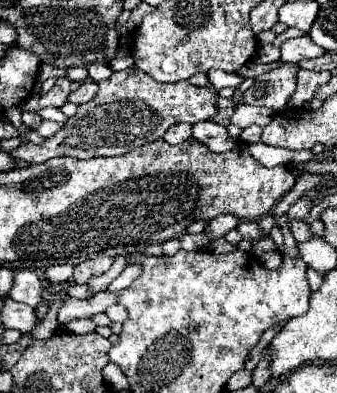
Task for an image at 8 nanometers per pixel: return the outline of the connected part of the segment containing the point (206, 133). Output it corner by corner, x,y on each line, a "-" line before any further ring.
205,120
205,122
197,122
193,124
193,138
203,142
205,146
209,146
209,150
213,152
225,152
235,148
235,140
227,134
225,126
213,122
213,120

